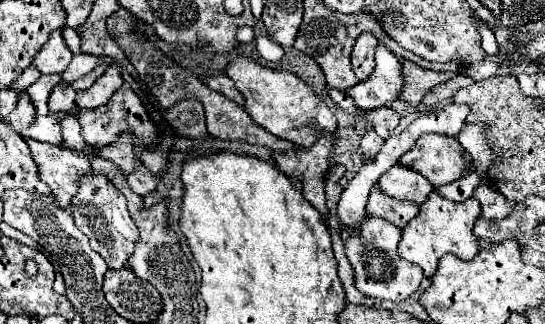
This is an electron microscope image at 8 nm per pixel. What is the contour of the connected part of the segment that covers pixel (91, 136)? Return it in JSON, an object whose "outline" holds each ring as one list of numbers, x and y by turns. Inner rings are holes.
{"outline":[[125,83,125,87,117,89,117,93,111,97,111,101,107,105,95,109,78,108,77,119,81,126,81,135,89,146,109,145,117,139,119,133,123,133,127,129,131,129,135,135,139,135,145,145,153,145,157,139,157,127,149,121,149,115,145,111,143,103,139,101,139,97,131,91,131,87,127,83]]}

